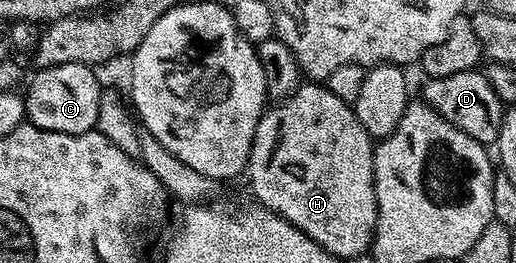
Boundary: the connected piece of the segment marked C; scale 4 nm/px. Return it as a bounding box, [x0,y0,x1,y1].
[24,62,104,134]

